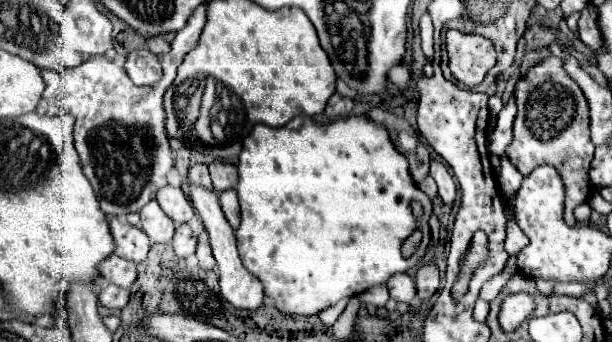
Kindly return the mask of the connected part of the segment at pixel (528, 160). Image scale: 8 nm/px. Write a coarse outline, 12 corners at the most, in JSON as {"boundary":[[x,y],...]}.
{"boundary":[[549,56],[515,84],[507,158],[553,166],[565,224],[591,194],[585,96]]}

